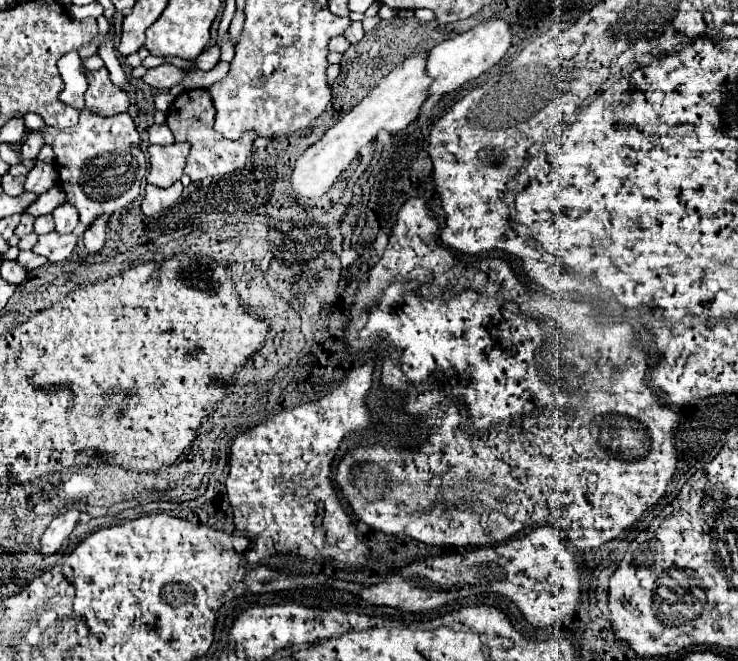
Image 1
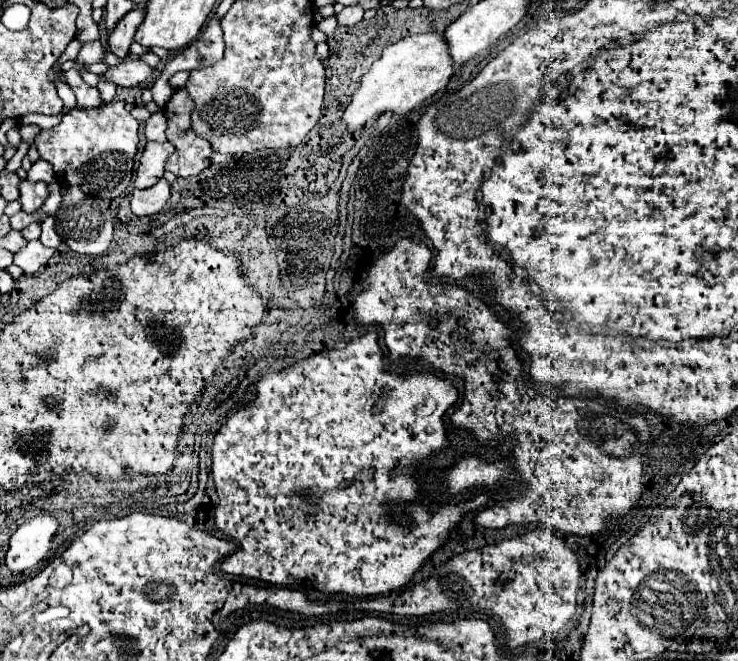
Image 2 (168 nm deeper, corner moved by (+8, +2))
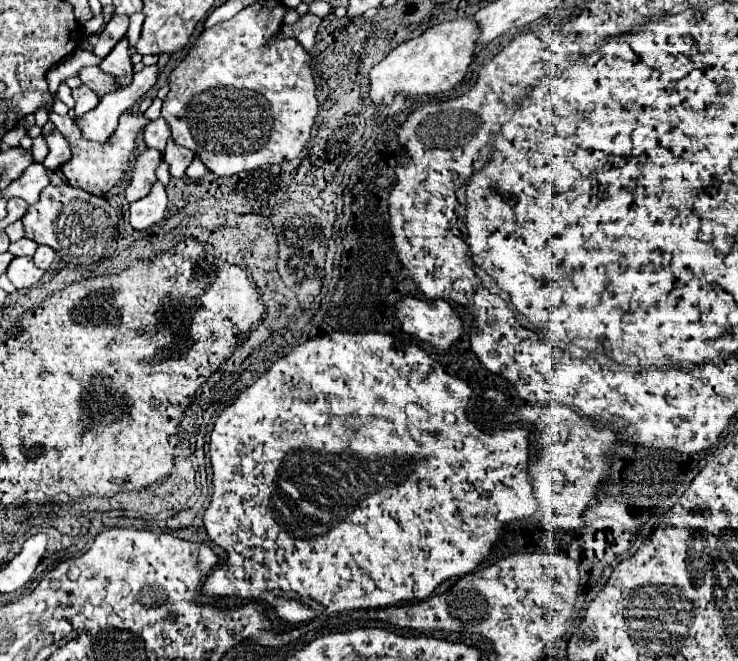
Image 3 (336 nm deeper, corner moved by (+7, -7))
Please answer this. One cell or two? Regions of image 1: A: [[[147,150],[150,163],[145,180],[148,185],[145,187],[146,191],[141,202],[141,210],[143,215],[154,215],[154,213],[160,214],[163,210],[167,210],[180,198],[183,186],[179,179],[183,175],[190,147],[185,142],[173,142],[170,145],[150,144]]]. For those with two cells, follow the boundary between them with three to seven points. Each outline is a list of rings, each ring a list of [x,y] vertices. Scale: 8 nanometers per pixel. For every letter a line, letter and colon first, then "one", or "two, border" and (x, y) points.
A: two, border (178, 181), (176, 180), (166, 187), (148, 184)

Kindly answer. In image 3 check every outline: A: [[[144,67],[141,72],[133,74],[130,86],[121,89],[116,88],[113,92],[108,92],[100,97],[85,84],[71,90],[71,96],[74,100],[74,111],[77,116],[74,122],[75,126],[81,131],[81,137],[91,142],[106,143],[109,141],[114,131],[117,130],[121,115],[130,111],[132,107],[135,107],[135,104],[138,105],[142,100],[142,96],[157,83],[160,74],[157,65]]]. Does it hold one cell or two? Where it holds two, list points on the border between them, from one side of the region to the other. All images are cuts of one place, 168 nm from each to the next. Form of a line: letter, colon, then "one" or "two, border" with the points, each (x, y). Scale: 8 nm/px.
A: two, border (100, 97), (91, 109), (77, 117)

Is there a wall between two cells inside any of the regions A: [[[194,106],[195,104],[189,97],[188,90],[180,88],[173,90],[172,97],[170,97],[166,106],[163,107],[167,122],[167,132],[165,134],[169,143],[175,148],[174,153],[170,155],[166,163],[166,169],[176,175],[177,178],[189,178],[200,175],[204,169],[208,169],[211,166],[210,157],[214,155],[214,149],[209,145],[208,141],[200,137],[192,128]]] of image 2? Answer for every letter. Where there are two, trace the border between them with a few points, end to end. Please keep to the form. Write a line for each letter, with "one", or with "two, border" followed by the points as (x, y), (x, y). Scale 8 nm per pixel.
A: one

